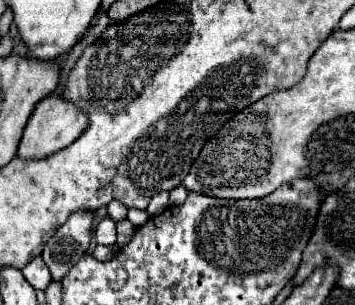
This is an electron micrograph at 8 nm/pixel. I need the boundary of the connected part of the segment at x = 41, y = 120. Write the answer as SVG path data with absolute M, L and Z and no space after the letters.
M47 96L35 106L35 110L23 130L23 136L21 136L21 142L17 148L17 158L23 158L23 160L49 158L53 154L57 154L59 150L67 148L69 144L73 144L81 136L83 128L87 128L87 116L83 112L79 112L79 108L75 108L67 100L61 100L59 96Z

